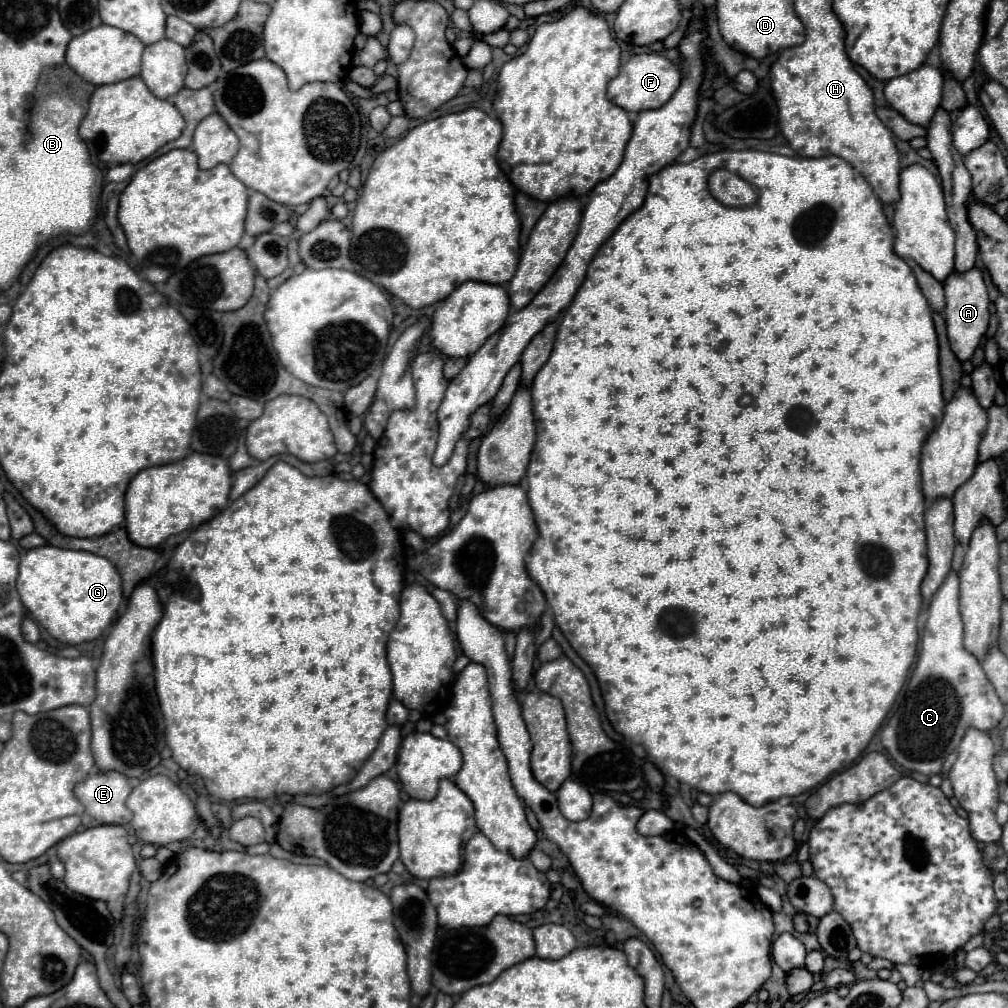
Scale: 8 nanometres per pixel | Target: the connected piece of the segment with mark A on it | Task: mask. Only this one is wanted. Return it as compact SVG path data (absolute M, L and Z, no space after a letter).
M977 267L963 271L963 273L953 271L943 281L943 289L945 289L945 299L947 299L943 315L947 321L947 333L949 333L951 349L955 351L959 361L967 361L967 359L971 359L973 351L977 349L977 345L979 345L983 333L987 331L987 325L989 325L990 300L985 281L983 281L983 273Z

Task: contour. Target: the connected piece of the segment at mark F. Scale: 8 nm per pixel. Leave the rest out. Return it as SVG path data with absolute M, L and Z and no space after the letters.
M645 53L645 55L635 55L631 57L623 67L621 73L609 83L609 99L623 107L625 111L647 111L647 109L659 109L661 105L665 105L671 95L677 91L681 83L681 73L679 69L663 55L657 53Z

